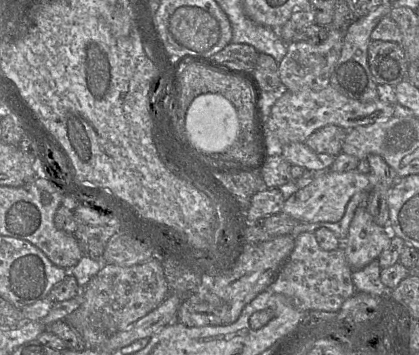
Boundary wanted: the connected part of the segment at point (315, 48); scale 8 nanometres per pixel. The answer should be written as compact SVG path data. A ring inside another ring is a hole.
M329 27L327 38L319 44L305 41L287 44L287 53L278 66L282 88L298 92L300 90L319 91L329 86L331 73L341 54L343 36L344 32Z

